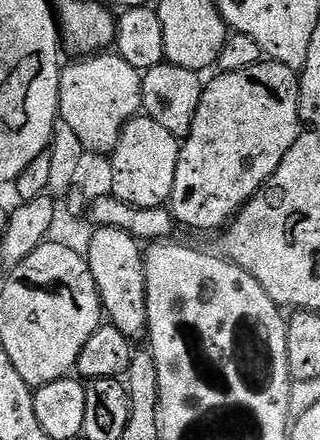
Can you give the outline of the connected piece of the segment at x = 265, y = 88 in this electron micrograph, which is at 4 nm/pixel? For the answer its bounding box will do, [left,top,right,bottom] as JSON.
[169,61,301,232]

